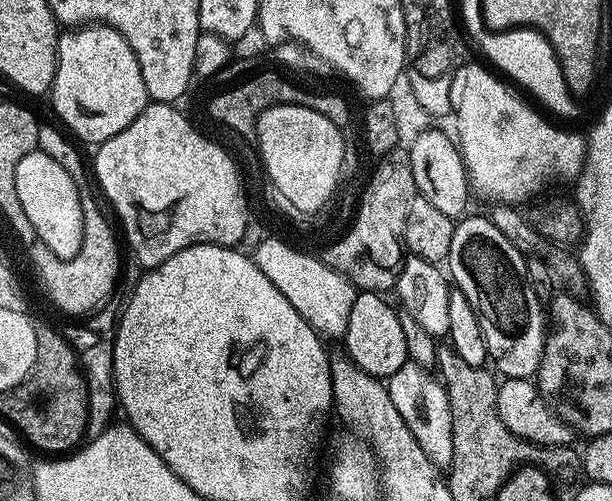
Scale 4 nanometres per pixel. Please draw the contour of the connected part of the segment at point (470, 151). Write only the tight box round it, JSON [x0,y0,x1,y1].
[448,63,586,205]

